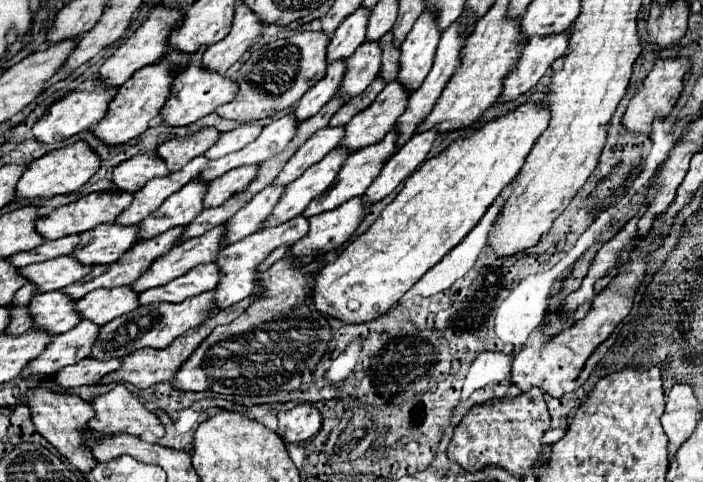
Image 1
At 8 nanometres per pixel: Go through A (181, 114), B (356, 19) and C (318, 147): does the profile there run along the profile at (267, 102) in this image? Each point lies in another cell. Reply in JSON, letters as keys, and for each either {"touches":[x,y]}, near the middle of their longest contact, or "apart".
{"A":{"touches":[235,95]},"B":{"touches":[326,49]},"C":"apart"}

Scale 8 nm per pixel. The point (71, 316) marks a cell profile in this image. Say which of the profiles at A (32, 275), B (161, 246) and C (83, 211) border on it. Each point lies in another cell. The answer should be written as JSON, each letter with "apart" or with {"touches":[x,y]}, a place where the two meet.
{"A":{"touches":[50,290]},"B":{"touches":[68,295]},"C":"apart"}

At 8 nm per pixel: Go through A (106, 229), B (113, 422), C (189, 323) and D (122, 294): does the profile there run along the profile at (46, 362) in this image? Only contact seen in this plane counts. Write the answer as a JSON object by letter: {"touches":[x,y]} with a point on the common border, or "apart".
{"A":"apart","B":"apart","C":{"touches":[95,341]},"D":{"touches":[93,321]}}

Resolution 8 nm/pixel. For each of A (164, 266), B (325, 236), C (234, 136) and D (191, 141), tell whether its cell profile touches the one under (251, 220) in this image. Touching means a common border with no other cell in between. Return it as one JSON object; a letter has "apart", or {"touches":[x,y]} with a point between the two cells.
{"A":{"touches":[225,233]},"B":"apart","C":"apart","D":"apart"}

